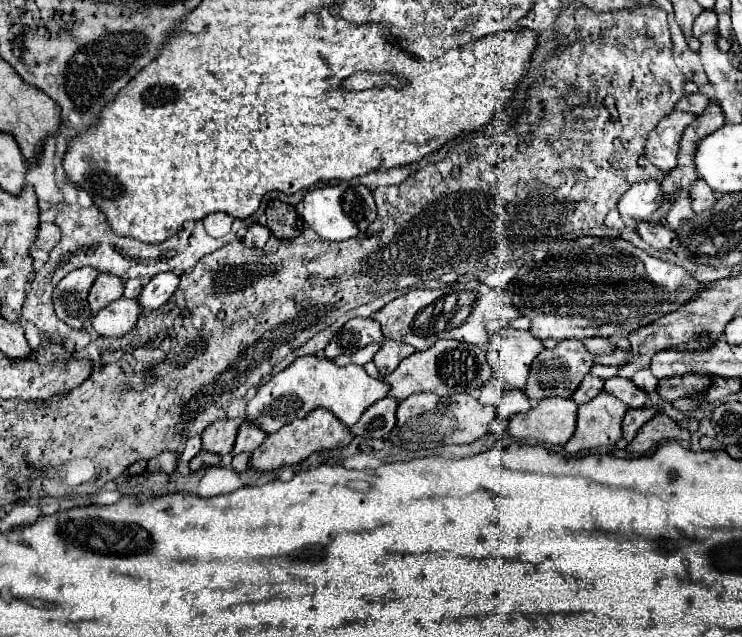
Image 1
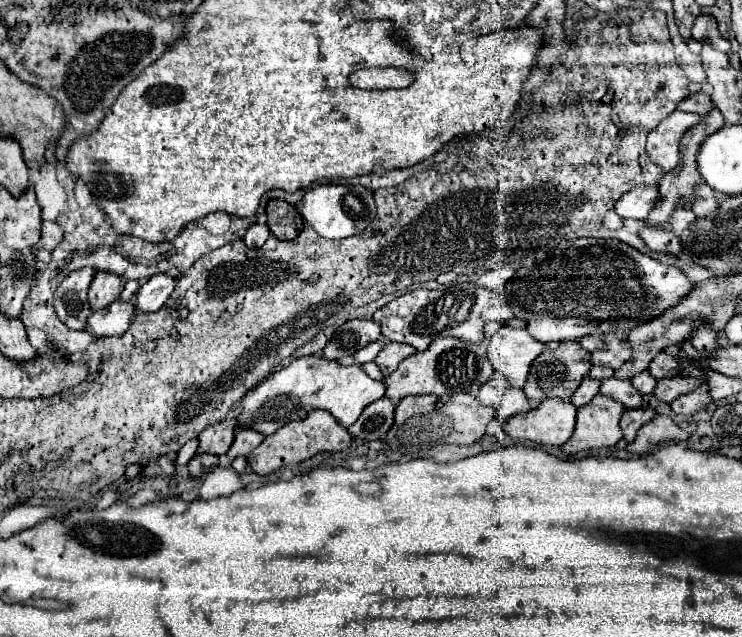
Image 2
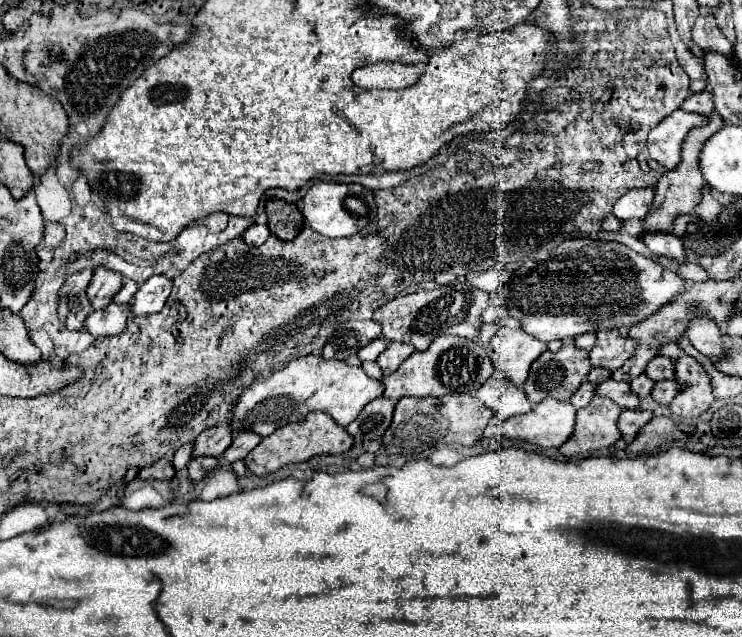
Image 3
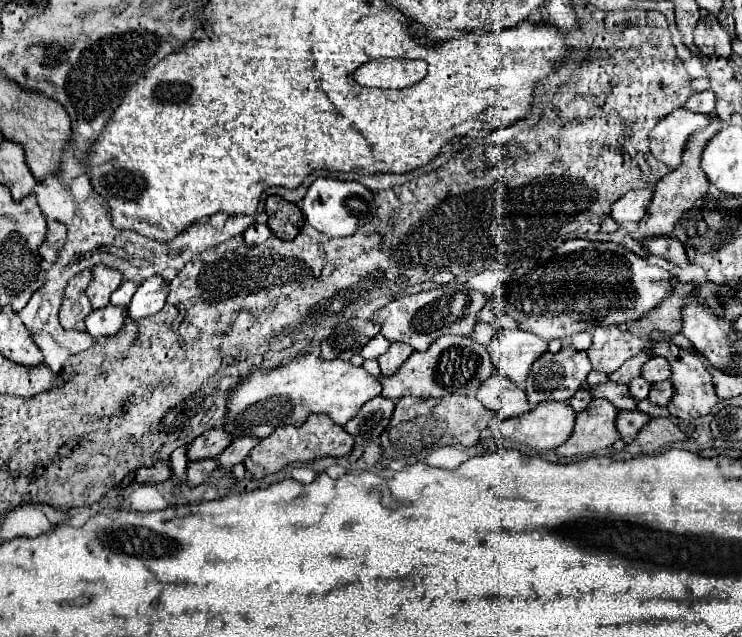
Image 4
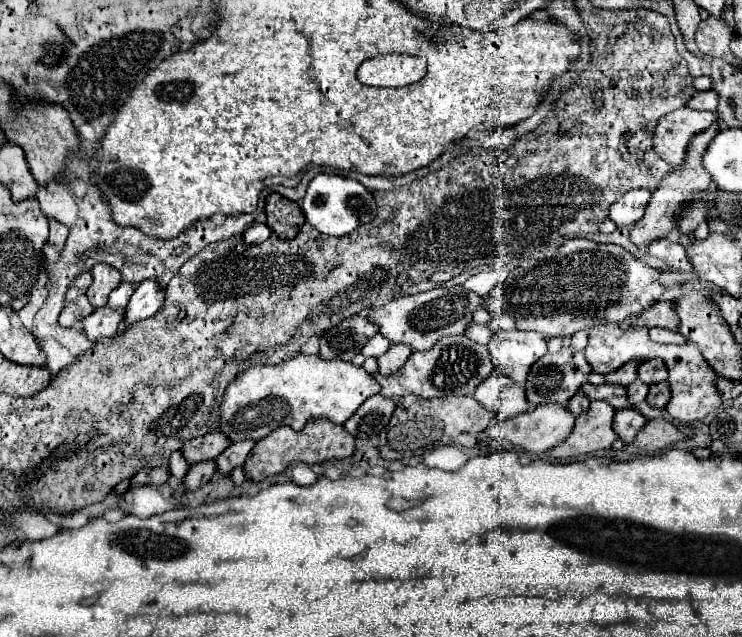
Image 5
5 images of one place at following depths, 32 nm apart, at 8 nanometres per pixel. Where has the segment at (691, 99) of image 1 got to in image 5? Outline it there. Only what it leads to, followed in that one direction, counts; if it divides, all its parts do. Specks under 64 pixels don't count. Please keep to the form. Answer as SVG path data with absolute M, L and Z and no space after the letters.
M714 90L696 92L696 96L692 96L688 106L696 108L696 110L716 110L718 108L718 94Z

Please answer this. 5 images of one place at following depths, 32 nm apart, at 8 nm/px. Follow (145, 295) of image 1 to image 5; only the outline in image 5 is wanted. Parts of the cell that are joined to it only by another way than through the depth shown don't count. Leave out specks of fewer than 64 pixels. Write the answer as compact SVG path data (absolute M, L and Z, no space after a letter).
M156 280L140 282L134 294L130 296L128 306L124 308L124 326L150 318L154 312L158 312L162 302L164 302L164 290L158 288Z

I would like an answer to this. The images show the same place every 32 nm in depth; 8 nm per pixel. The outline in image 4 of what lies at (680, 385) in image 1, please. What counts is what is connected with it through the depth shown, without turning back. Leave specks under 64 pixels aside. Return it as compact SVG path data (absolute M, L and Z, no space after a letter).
M670 380L652 384L650 394L648 394L648 400L650 400L652 404L656 404L656 406L666 406L670 398L672 398L672 382L670 382Z

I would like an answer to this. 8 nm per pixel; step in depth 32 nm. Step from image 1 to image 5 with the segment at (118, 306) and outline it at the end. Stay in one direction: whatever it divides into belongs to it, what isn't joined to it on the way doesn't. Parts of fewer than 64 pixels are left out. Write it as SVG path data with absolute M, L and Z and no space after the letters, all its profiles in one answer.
M108 306L96 308L90 316L84 318L84 334L92 342L106 338L106 336L112 336L120 326L120 316L122 314L118 310L112 310Z

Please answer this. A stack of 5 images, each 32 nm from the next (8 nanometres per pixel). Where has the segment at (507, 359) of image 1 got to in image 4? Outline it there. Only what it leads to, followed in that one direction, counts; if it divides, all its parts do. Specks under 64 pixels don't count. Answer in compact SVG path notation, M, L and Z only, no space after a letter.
M496 330L488 344L488 352L500 374L522 384L530 366L546 352L546 342L532 332Z

